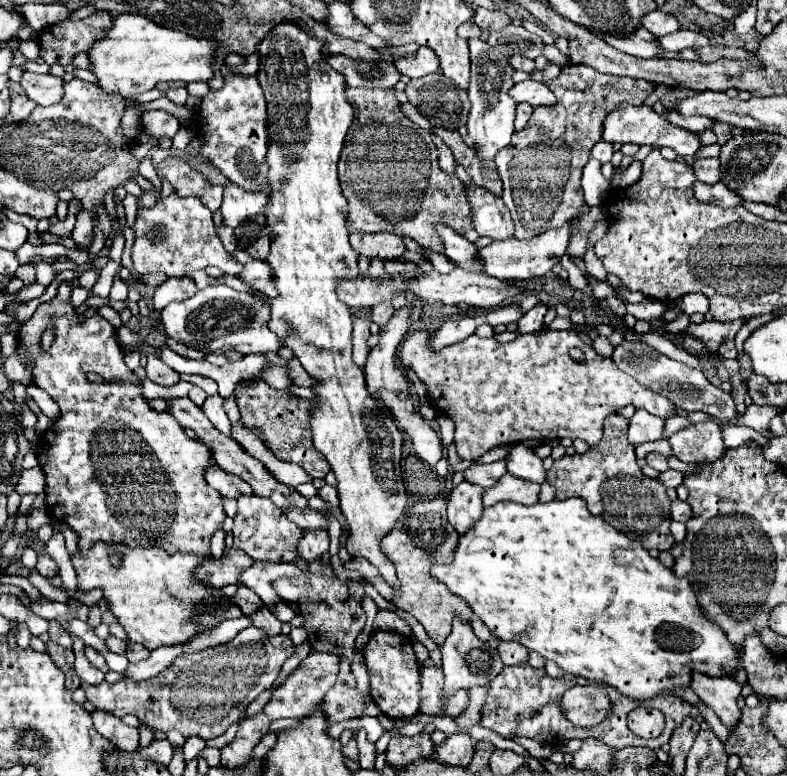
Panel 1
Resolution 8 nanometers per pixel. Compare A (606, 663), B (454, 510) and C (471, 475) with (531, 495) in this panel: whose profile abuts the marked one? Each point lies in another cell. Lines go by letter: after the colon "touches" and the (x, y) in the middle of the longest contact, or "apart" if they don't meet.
A: touches (512, 502)
B: touches (482, 499)
C: touches (495, 482)

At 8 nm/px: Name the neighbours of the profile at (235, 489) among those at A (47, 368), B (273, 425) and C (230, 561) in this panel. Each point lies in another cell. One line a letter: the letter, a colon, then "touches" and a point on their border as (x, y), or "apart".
A: touches (208, 483)
B: apart
C: apart

